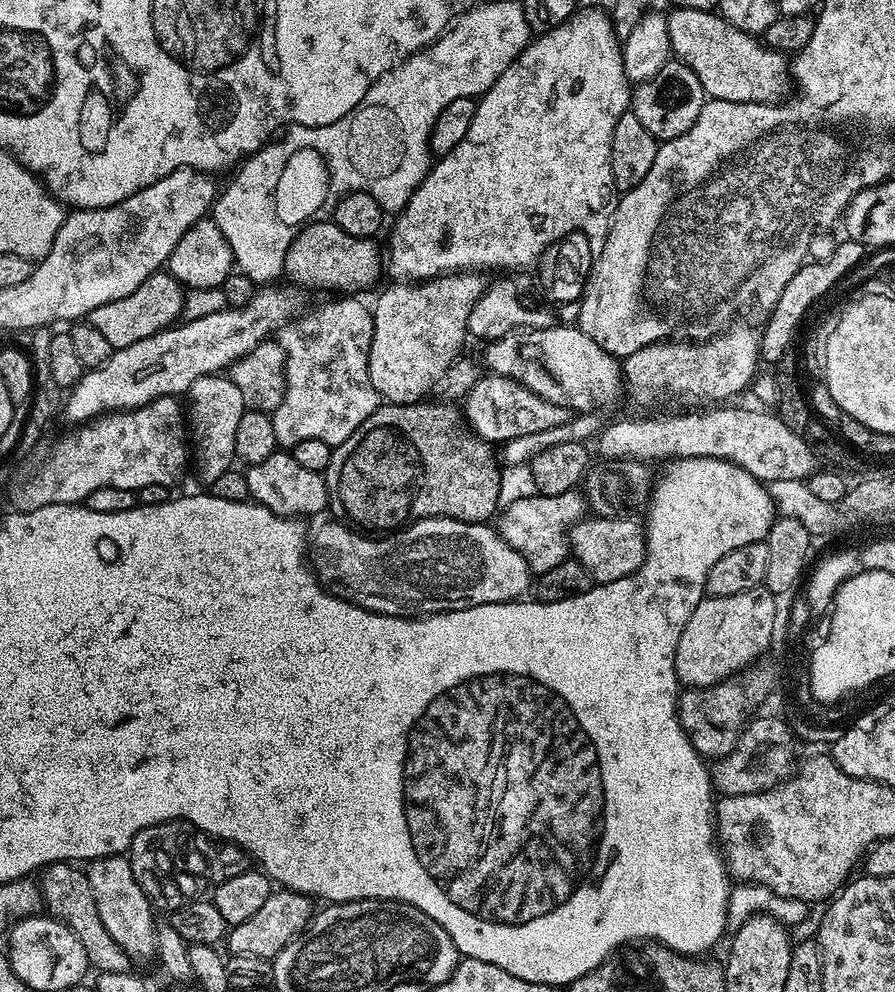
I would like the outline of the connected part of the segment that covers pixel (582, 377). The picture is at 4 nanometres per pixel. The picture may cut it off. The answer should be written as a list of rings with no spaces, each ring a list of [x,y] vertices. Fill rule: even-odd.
[[[577,326],[512,332],[491,341],[484,352],[484,364],[494,376],[517,380],[523,388],[576,414],[600,410],[622,392],[622,364],[602,350]]]

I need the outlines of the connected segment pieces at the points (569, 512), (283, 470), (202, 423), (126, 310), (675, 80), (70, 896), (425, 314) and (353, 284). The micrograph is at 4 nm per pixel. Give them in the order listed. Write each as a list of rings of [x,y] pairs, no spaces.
[[[579,491],[553,496],[534,495],[520,498],[506,506],[498,516],[498,531],[507,544],[514,546],[522,558],[526,558],[528,569],[533,574],[554,570],[561,562],[569,559],[568,533],[586,516],[586,501]]]
[[[288,450],[272,452],[270,458],[266,458],[266,462],[261,464],[247,465],[244,477],[249,497],[279,516],[293,518],[316,516],[328,504],[329,481],[319,472],[305,470],[303,466],[298,466],[298,462],[294,462],[292,453]]]
[[[213,374],[200,376],[189,386],[186,399],[186,420],[190,425],[190,444],[194,449],[194,468],[211,486],[223,472],[229,471],[236,460],[234,450],[234,433],[238,430],[238,422],[245,412],[242,390],[234,386],[227,375]]]
[[[161,270],[146,278],[134,294],[106,302],[106,306],[98,306],[98,310],[91,312],[86,320],[105,336],[112,349],[134,346],[134,342],[142,342],[142,338],[150,338],[164,328],[173,327],[181,319],[185,293],[185,285],[174,279],[171,272]]]
[[[670,58],[649,80],[630,92],[630,111],[657,142],[672,140],[690,130],[702,110],[706,97],[698,78],[675,58]]]
[[[67,860],[57,864],[46,864],[39,873],[38,883],[40,898],[47,915],[53,920],[61,920],[72,931],[74,938],[82,942],[82,950],[86,950],[88,963],[97,973],[129,971],[130,957],[114,943],[110,934],[106,934],[106,926],[102,926],[98,918],[88,874],[83,867]]]
[[[461,270],[455,274],[447,276],[438,276],[434,280],[425,280],[423,282],[392,282],[389,288],[377,298],[376,304],[371,305],[372,310],[372,341],[370,342],[370,352],[368,354],[368,370],[370,372],[370,382],[374,386],[376,393],[380,395],[381,401],[389,404],[414,404],[417,403],[427,392],[431,393],[436,387],[436,383],[446,374],[446,370],[461,355],[460,347],[464,344],[466,333],[468,331],[467,319],[470,318],[470,310],[486,289],[486,281],[476,270]]]
[[[320,218],[297,231],[284,259],[285,277],[304,288],[334,288],[338,294],[360,294],[382,276],[382,248],[375,239],[346,234],[331,219]]]

